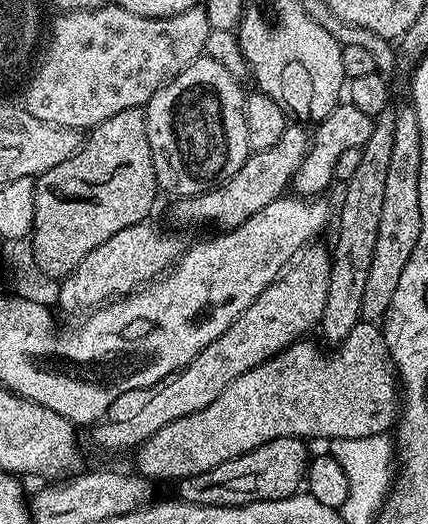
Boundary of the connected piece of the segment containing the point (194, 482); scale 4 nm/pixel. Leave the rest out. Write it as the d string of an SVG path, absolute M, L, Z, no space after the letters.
M296 435L276 437L276 441L268 441L240 457L232 457L232 461L224 461L224 465L216 465L216 469L208 469L208 473L196 473L187 479L177 480L177 498L183 503L195 503L205 507L243 507L245 503L286 499L289 495L297 495L306 477L308 466L306 447L307 444Z

